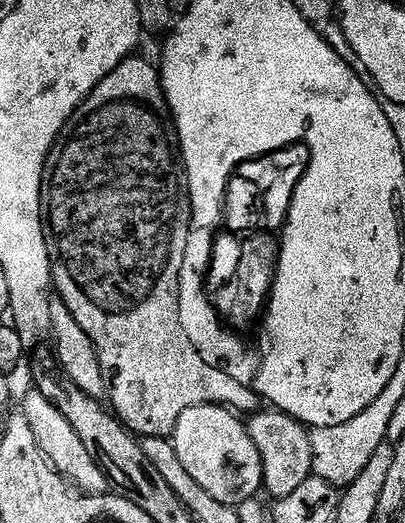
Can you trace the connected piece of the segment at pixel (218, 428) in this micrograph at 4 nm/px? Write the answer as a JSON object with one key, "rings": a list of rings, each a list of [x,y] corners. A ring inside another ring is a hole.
{"rings":[[[204,404],[186,409],[178,419],[172,434],[172,442],[183,467],[207,493],[220,503],[239,507],[246,500],[255,498],[263,488],[264,474],[262,473],[261,454],[248,433],[245,422],[241,421],[229,408],[221,404]]]}

